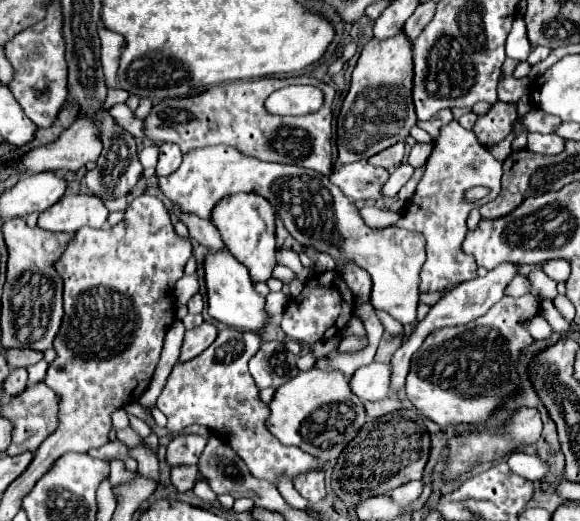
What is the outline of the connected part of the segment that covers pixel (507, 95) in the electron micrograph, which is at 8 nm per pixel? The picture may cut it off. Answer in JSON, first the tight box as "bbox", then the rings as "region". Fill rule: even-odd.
{"bbox":[497,57,532,103],"region":[[[508,57],[505,59],[503,67],[501,67],[501,81],[499,81],[499,87],[497,87],[499,101],[517,103],[523,95],[529,95],[529,86],[532,85],[532,81],[513,77],[513,71],[518,63],[518,61]]]}

